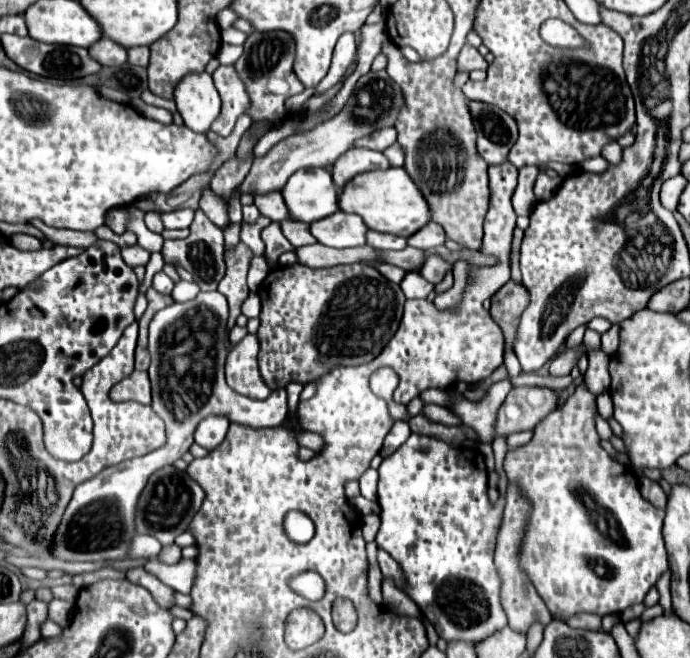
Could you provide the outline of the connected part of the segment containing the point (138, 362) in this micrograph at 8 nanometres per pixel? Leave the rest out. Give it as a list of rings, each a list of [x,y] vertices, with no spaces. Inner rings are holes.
[[[155,297],[155,299],[151,301],[149,309],[147,309],[147,311],[143,313],[143,317],[139,319],[139,341],[137,341],[137,351],[135,351],[135,369],[137,369],[137,371],[147,371],[147,367],[149,367],[147,325],[149,325],[149,321],[153,319],[153,315],[155,315],[161,307],[165,307],[165,305],[157,305],[157,303],[159,303],[157,299],[161,299],[161,297]]]

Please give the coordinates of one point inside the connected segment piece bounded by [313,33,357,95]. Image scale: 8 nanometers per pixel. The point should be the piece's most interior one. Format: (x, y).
(344, 55)

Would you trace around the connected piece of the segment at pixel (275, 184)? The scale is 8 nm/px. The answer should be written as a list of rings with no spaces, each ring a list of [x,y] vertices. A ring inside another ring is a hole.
[[[369,71],[367,75],[363,75],[357,81],[353,95],[349,97],[345,107],[335,117],[319,123],[319,127],[315,127],[315,129],[301,131],[301,133],[281,139],[263,157],[255,159],[249,175],[237,189],[239,195],[243,195],[243,193],[265,195],[271,191],[281,191],[285,181],[297,169],[315,169],[315,167],[331,165],[339,155],[343,155],[347,149],[351,149],[357,139],[367,137],[377,129],[393,127],[401,107],[403,107],[401,87],[397,87],[397,83],[393,83],[393,79],[387,75],[387,71],[377,71],[377,73]],[[367,119],[371,119],[371,121],[367,121]]]

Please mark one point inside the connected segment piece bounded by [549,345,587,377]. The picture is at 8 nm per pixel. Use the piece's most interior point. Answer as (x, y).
(562, 364)

